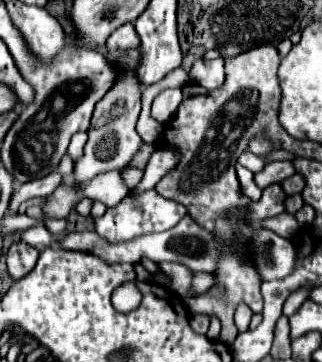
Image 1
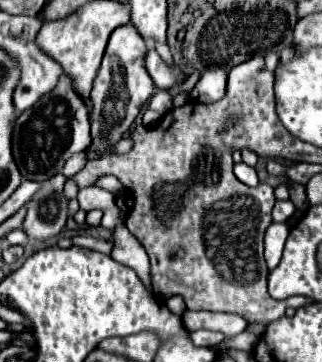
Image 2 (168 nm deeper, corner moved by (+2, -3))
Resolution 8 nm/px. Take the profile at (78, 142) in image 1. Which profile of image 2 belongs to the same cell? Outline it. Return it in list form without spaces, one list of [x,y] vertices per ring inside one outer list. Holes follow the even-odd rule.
[[[78,152],[78,154],[74,154],[72,158],[68,158],[68,160],[66,160],[62,174],[66,174],[66,178],[74,176],[74,174],[78,174],[78,172],[84,168],[84,164],[86,164],[86,162],[88,162],[86,152]]]

